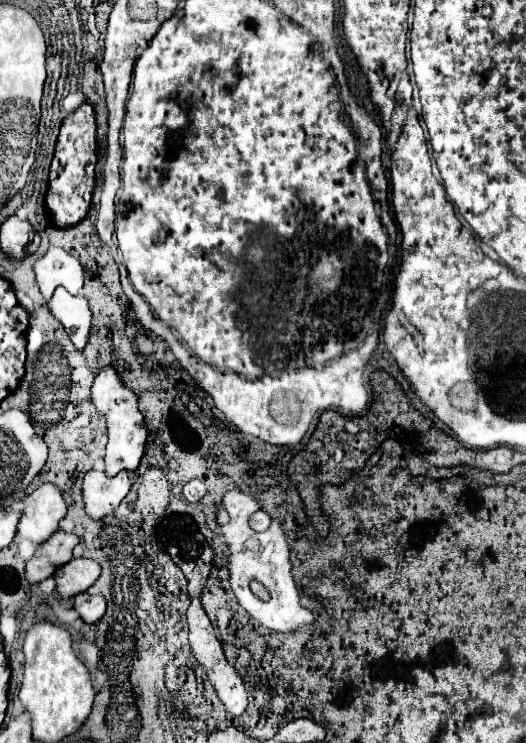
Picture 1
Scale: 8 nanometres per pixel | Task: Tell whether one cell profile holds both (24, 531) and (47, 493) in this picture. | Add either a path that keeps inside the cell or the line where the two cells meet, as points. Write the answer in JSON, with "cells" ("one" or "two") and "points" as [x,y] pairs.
{"cells":"one","points":[[37,512]]}

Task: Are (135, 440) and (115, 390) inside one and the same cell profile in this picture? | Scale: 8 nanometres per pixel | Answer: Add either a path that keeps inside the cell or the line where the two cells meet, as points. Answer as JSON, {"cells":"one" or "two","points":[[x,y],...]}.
{"cells":"one","points":[[132,428],[109,402]]}

